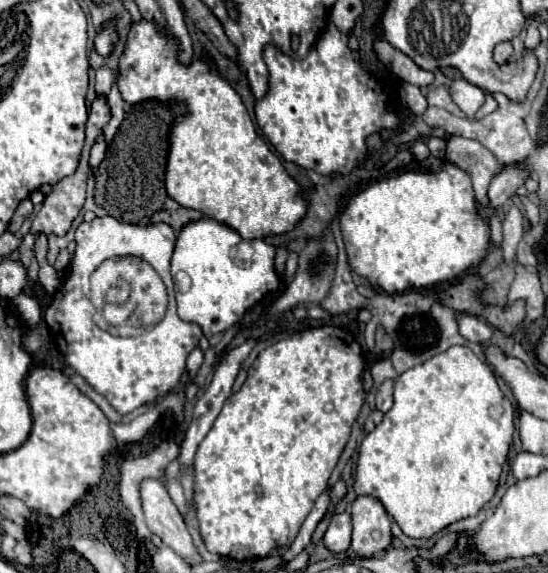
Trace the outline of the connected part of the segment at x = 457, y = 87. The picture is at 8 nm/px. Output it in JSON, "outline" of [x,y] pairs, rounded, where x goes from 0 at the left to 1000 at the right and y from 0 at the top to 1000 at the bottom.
{"outline":[[[827,138],[823,152],[819,152],[819,162],[823,162],[823,173],[827,180],[859,208],[867,204],[870,190],[881,183],[885,169],[881,169],[881,159],[859,145],[852,145],[849,138]]]}

